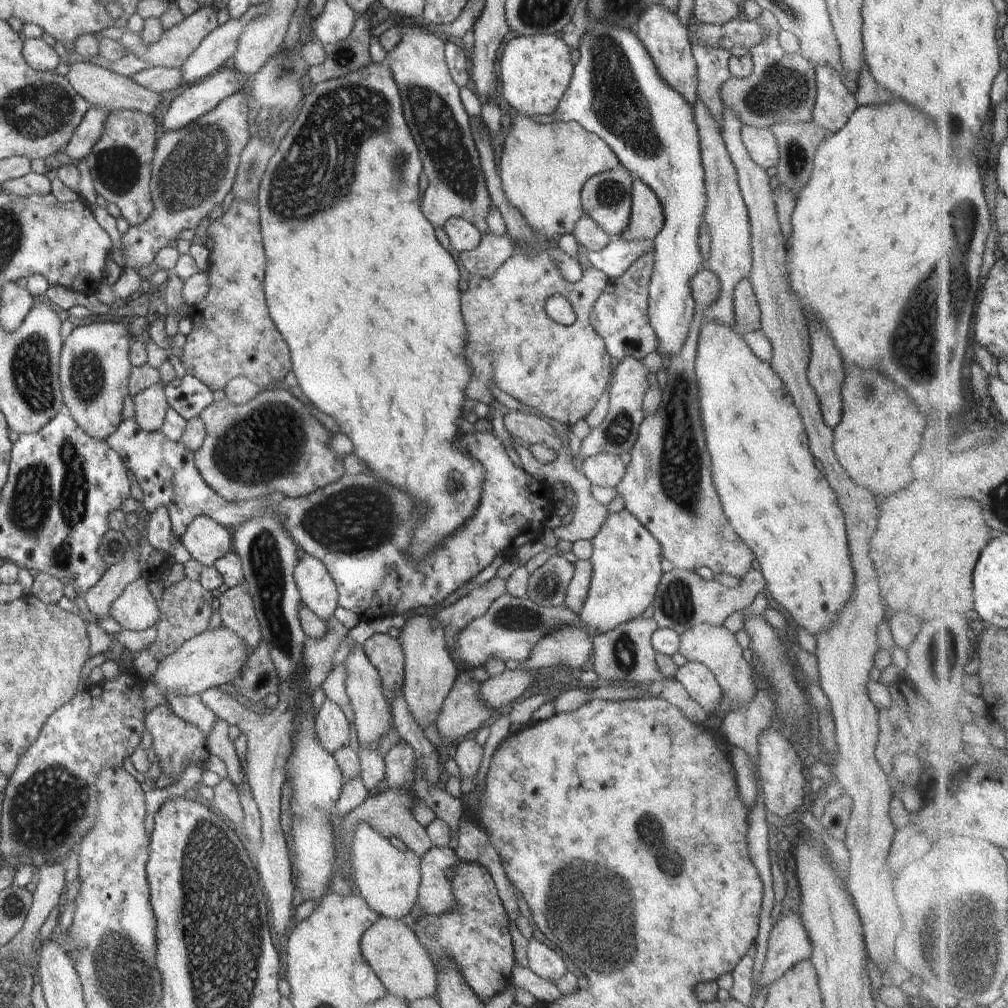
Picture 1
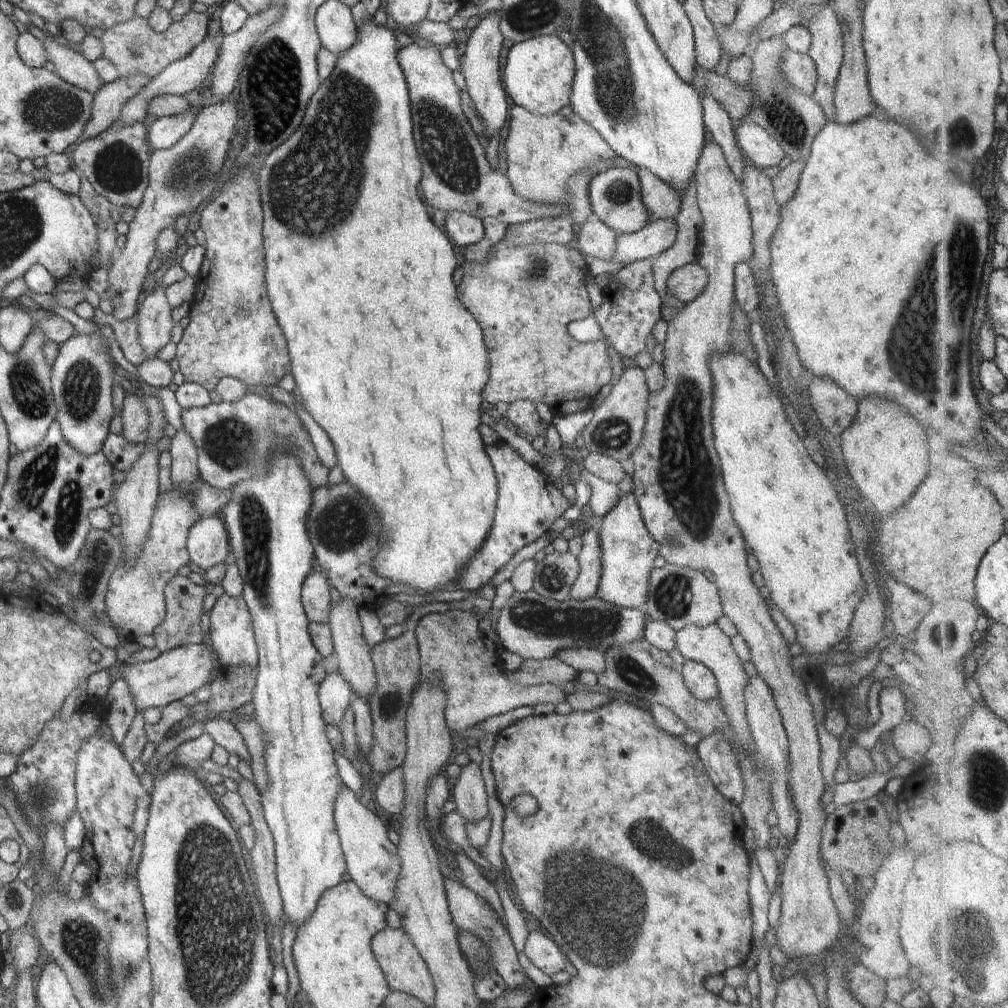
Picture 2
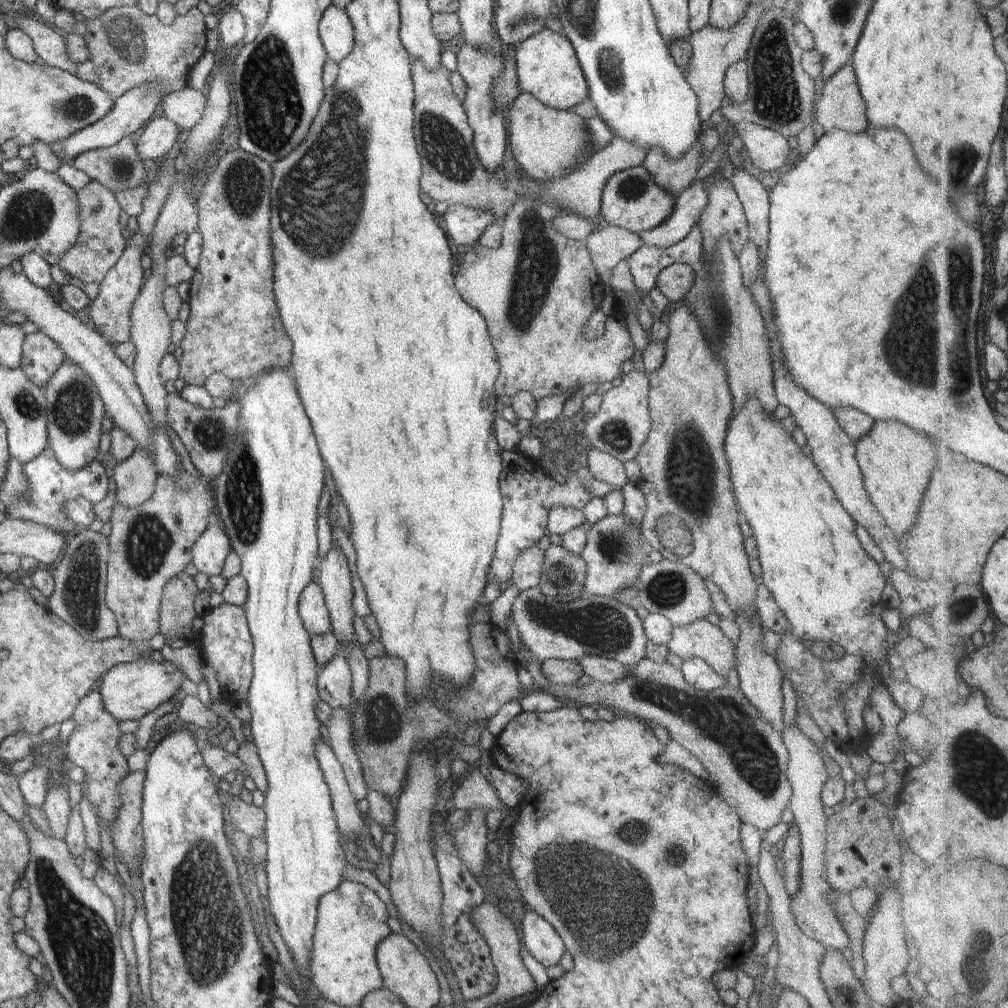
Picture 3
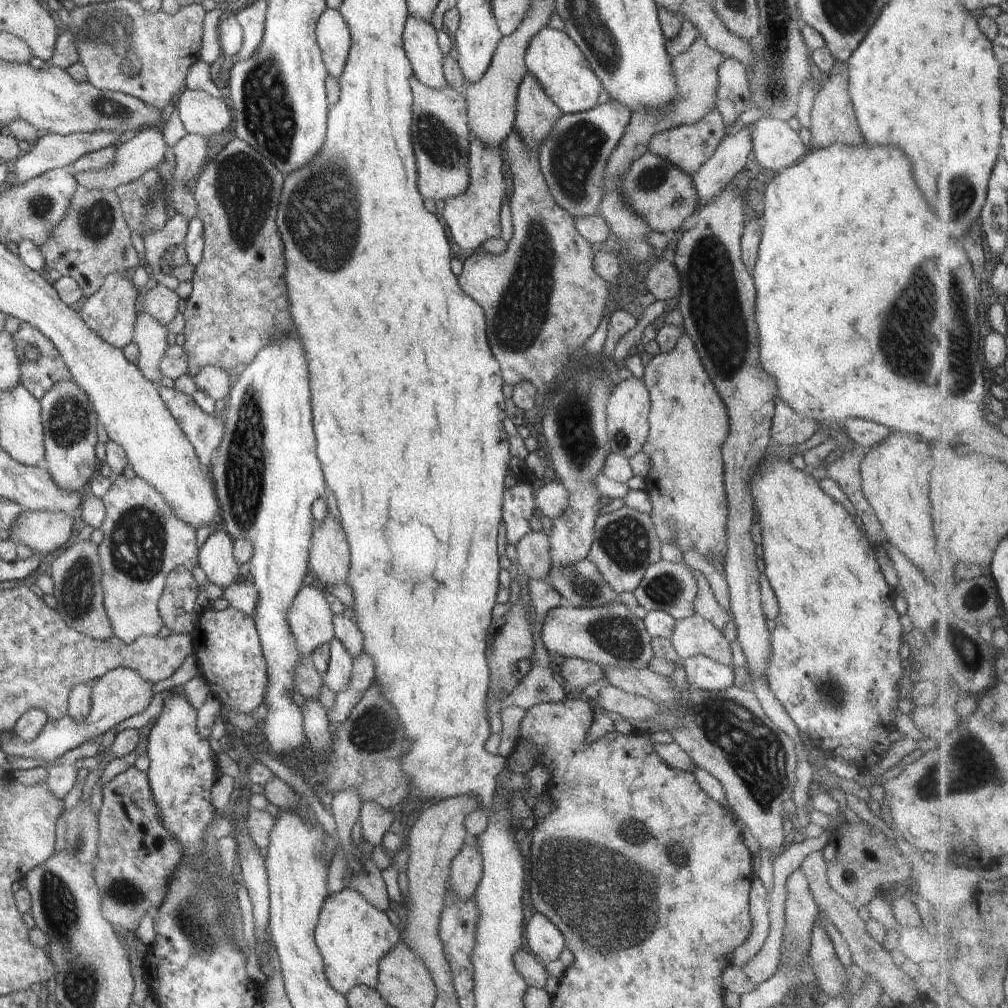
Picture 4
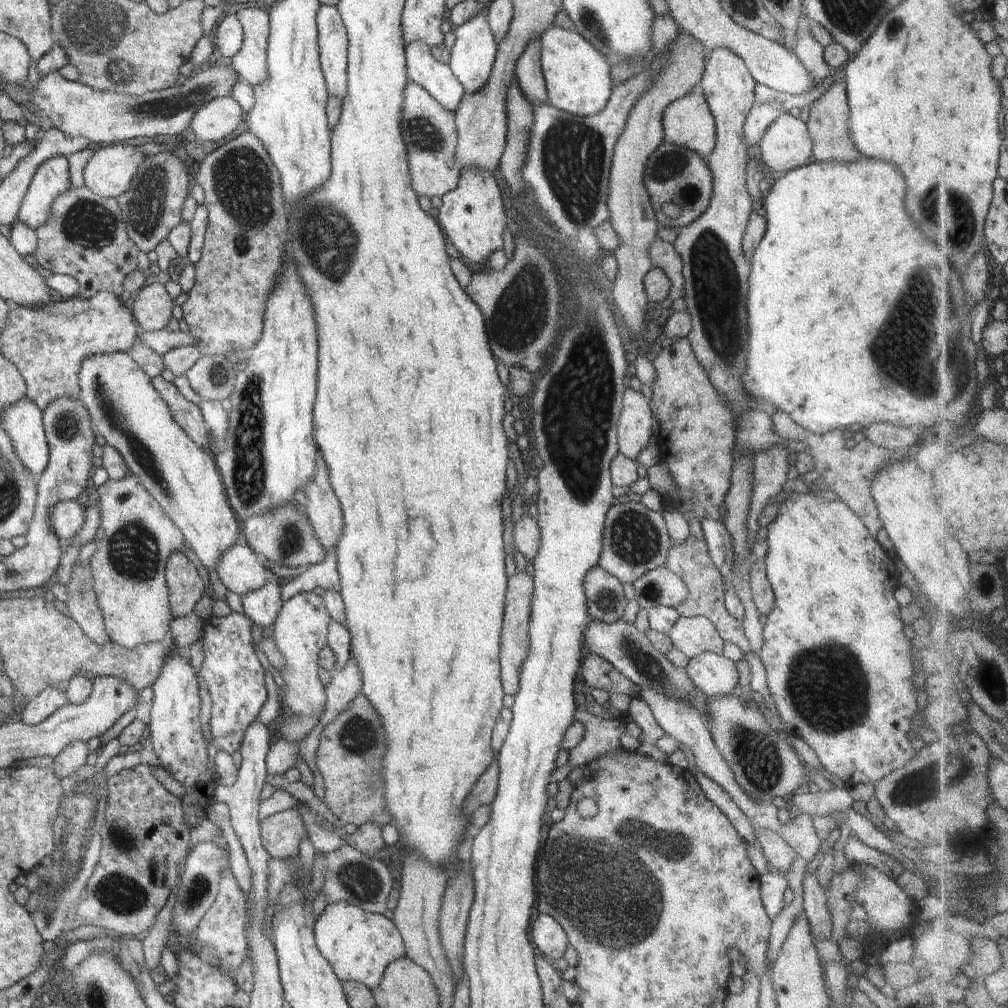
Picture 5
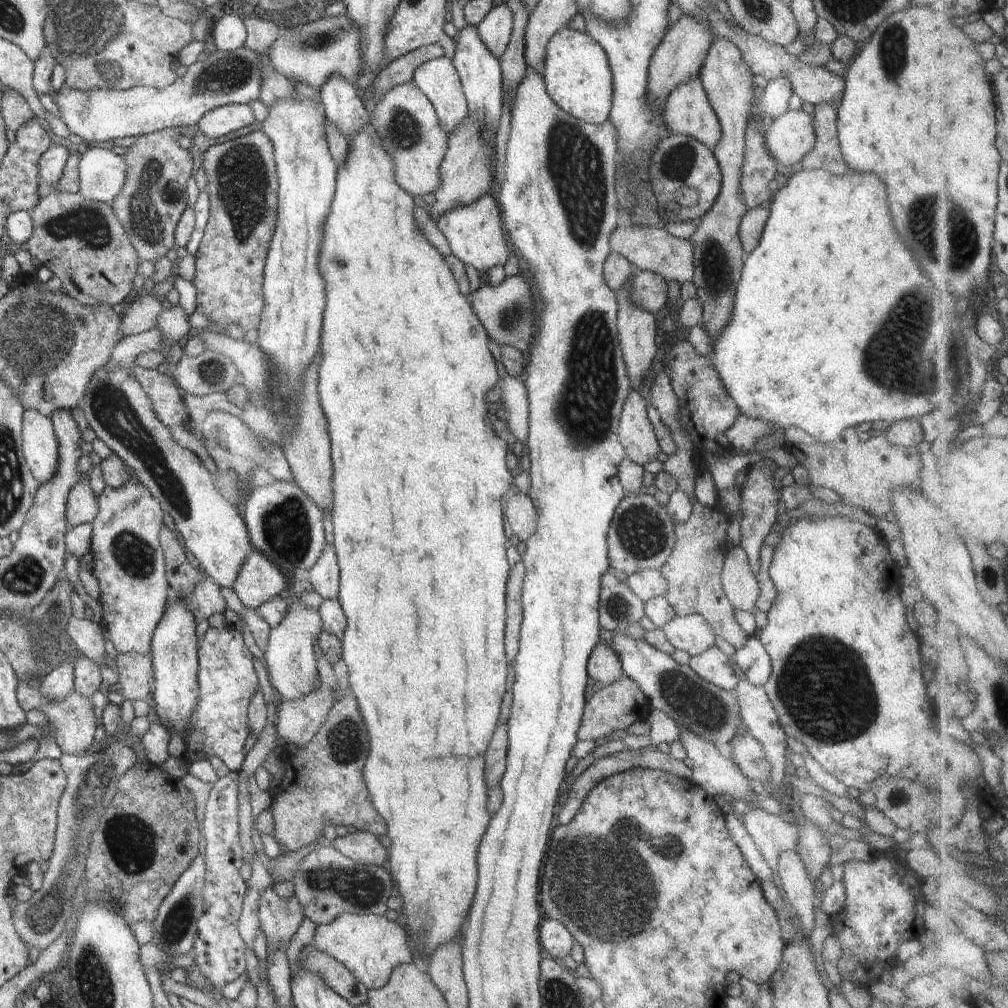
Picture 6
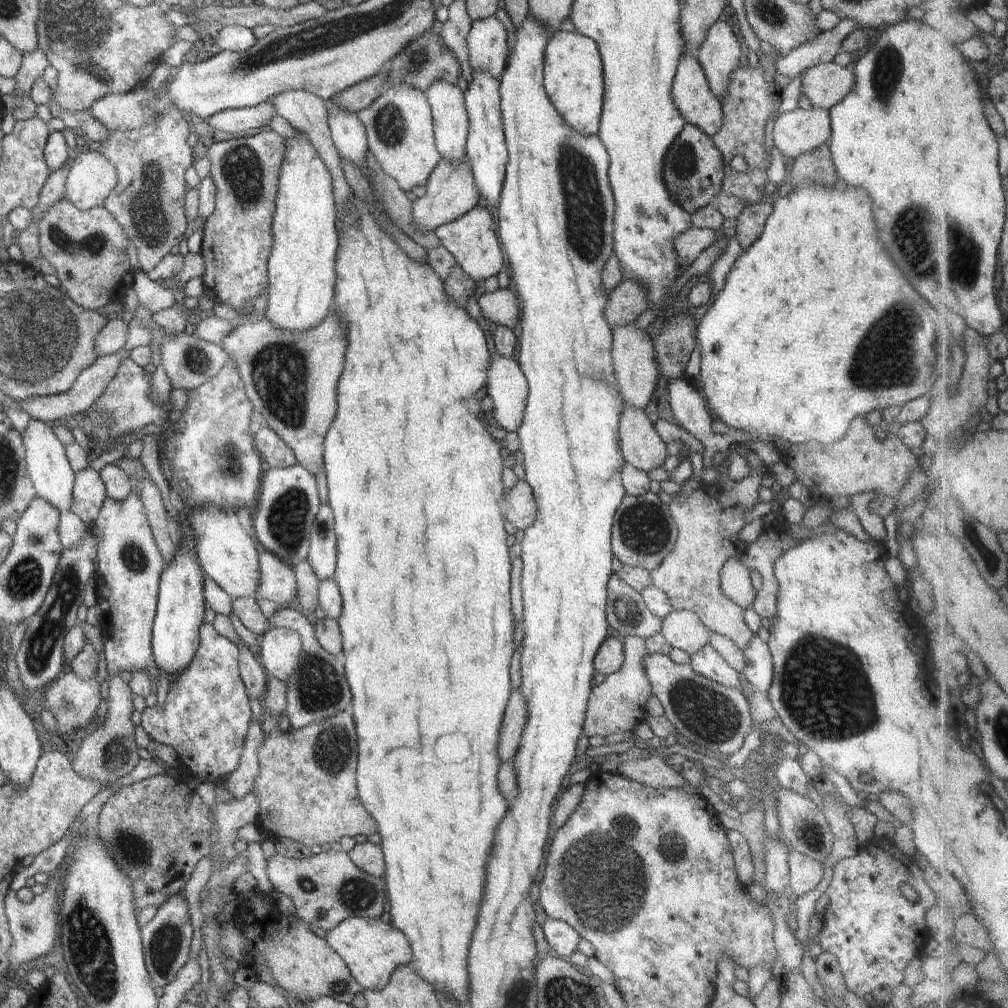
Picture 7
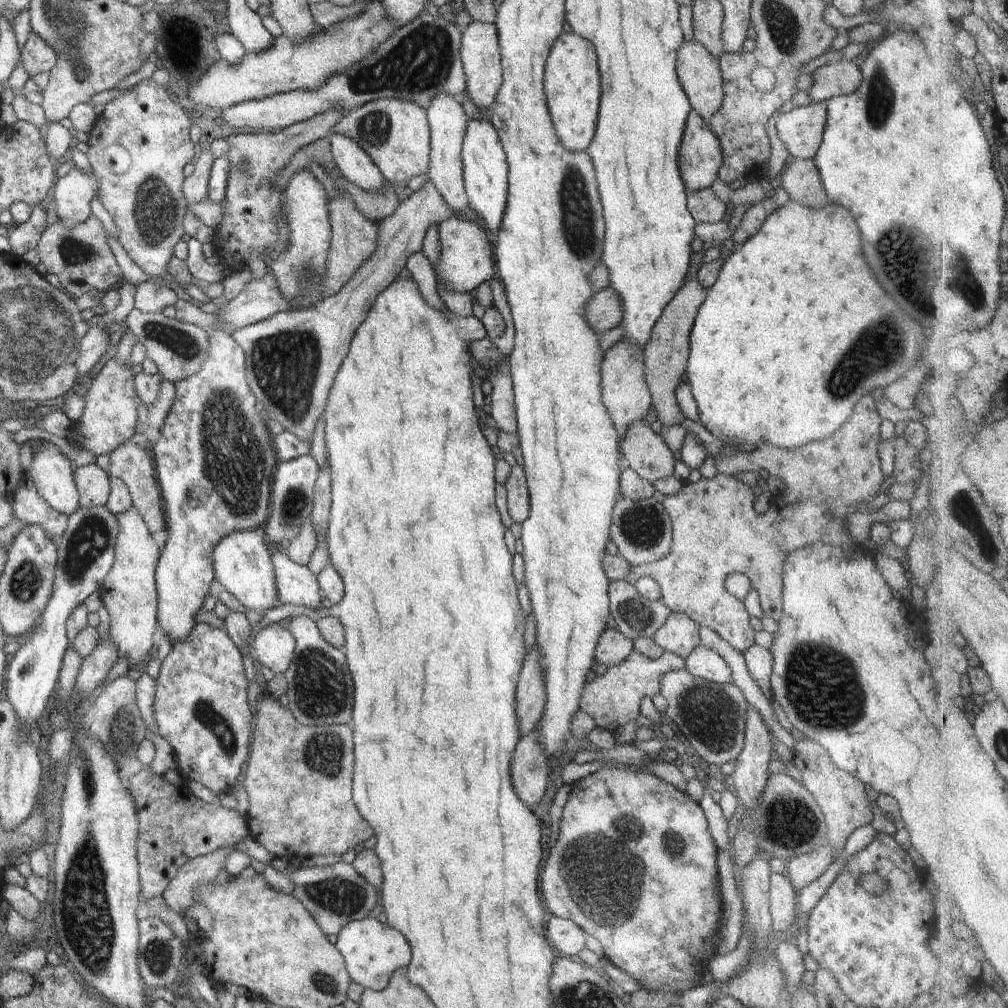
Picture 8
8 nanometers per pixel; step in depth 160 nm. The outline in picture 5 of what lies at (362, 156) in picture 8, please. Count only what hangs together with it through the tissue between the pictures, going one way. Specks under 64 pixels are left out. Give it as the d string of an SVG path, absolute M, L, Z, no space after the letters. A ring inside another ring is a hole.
M320 5L317 10L319 63L330 95L340 99L347 89L346 27L337 7Z

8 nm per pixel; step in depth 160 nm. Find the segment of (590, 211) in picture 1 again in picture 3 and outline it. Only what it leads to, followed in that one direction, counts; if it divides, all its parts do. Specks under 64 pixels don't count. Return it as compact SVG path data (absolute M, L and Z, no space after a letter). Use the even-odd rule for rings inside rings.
M642 166L617 172L606 181L599 214L611 225L633 233L646 232L665 222L671 215L675 198L655 183Z

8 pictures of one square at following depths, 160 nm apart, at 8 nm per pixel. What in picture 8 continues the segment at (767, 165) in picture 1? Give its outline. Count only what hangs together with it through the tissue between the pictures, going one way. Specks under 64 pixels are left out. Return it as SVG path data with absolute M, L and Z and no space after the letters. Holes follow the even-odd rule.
M827 101L794 107L777 118L778 138L794 159L813 159L823 141Z

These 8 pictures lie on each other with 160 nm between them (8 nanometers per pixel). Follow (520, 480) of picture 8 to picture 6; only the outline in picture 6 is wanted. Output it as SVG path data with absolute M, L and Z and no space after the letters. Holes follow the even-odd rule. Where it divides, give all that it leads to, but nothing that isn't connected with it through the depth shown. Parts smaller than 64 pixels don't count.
M521 492L508 500L508 508L504 507L504 514L520 542L526 542L537 529L537 512L529 496Z

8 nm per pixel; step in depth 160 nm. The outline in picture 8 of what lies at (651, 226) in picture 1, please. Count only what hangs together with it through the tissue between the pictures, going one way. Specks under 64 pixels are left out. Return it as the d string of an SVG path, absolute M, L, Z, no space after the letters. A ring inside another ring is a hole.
M696 40L685 41L677 50L675 62L680 86L688 97L692 110L696 111L708 124L709 120L720 110L723 101L723 80L719 61Z

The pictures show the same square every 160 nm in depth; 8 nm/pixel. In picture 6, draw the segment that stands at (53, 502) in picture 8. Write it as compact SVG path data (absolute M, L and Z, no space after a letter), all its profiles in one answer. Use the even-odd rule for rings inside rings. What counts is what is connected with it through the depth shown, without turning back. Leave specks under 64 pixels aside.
M34 409L24 410L21 441L25 462L32 476L42 484L55 475L58 462L58 439L51 420Z

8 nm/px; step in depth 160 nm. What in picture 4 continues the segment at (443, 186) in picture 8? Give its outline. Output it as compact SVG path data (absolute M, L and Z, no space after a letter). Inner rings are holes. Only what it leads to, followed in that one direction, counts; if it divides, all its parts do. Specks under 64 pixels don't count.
M409 13L403 32L403 49L410 61L413 76L426 86L441 89L447 84L437 30L424 19Z

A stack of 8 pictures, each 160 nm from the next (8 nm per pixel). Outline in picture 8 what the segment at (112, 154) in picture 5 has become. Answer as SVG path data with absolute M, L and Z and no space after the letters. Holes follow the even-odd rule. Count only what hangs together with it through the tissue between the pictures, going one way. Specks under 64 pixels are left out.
M78 167L71 169L66 176L57 178L49 200L54 200L56 214L67 227L84 222L91 214L90 202L99 194L99 178L80 171Z

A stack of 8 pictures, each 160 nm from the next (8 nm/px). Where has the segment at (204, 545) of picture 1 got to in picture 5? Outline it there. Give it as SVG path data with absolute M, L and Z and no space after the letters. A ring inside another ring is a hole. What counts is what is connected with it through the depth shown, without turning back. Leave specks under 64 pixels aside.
M243 541L233 544L220 555L216 570L220 582L228 591L245 595L268 583L268 569L264 568L258 556Z

